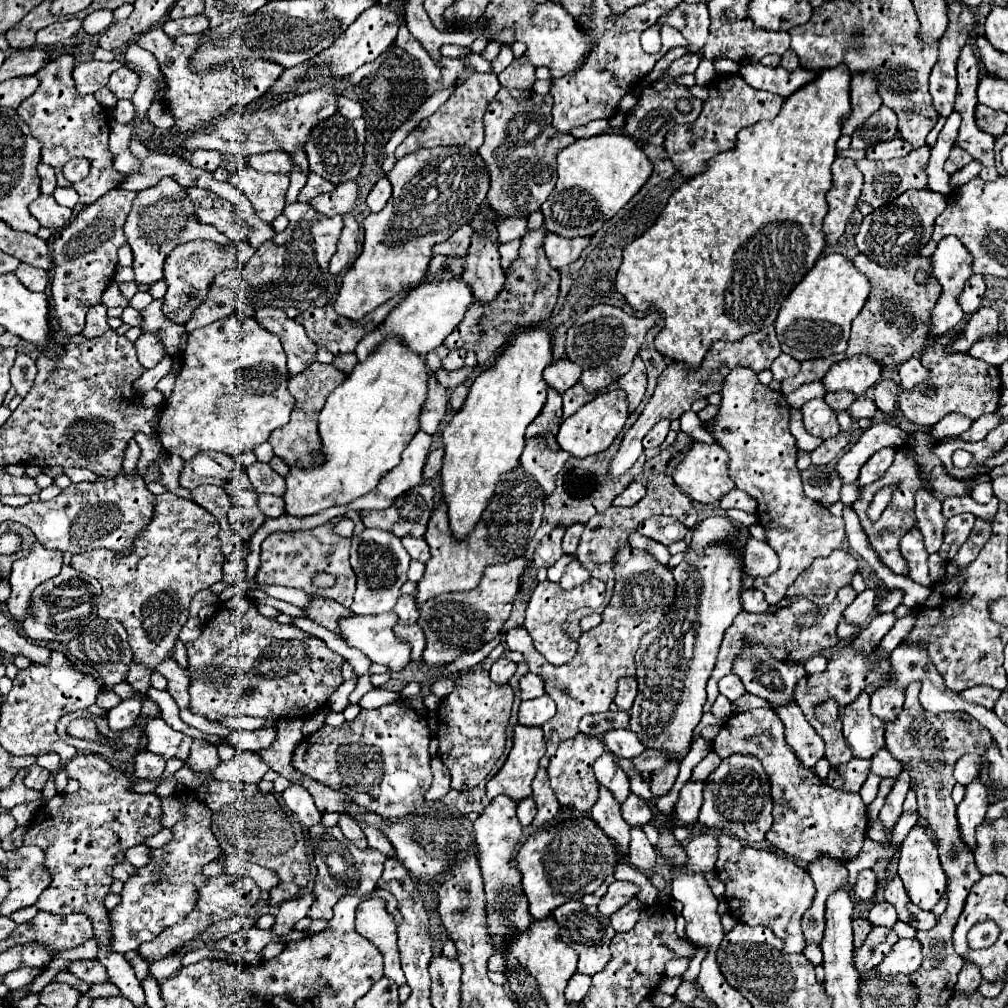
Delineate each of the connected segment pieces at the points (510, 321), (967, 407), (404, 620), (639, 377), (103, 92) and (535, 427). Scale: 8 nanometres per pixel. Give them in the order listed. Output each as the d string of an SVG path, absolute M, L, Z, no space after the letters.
M542 226L538 230L530 230L522 238L520 256L512 264L512 272L506 276L504 288L498 298L492 304L482 304L476 300L474 306L466 312L464 320L458 324L458 328L442 342L442 346L446 346L448 350L464 348L468 352L474 352L478 364L482 366L498 354L498 350L508 342L516 326L532 326L552 314L560 292L560 272L550 266L544 254L544 234L548 234L548 230Z
M952 328L948 330L942 338L936 338L936 342L932 342L932 346L928 346L928 350L922 350L920 362L926 370L938 370L938 384L928 382L928 386L934 388L934 396L926 396L922 390L910 390L910 392L900 392L898 396L898 406L904 412L904 416L922 426L922 428L932 428L934 424L938 424L946 414L950 412L960 412L966 414L970 418L980 418L982 414L990 414L996 412L998 402L1000 402L1000 370L996 366L990 366L986 362L974 360L970 358L970 354L952 354L946 352L946 346L952 344L952 340L956 340L960 334L960 328Z
M402 594L398 598L398 602L394 606L394 612L398 614L398 624L402 624L402 626L414 624L418 620L418 616L420 616L414 596L406 596L406 594Z
M640 356L634 358L634 366L628 374L624 374L620 380L616 380L608 386L608 390L616 390L616 388L620 388L628 394L628 410L634 412L646 392L646 368L644 368L644 362L640 360Z
M104 86L104 88L100 88L94 96L96 96L96 100L98 100L104 108L112 108L112 106L118 102L118 98L116 98L116 96L106 88L106 86Z
M548 388L548 402L544 406L544 410L538 414L538 418L528 426L526 430L526 438L544 438L548 442L550 450L558 450L556 444L556 434L558 434L558 426L562 422L562 396Z

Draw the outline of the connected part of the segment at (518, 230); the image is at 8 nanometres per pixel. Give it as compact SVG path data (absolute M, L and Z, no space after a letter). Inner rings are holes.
M508 218L498 224L498 240L510 242L522 238L528 232L528 218Z

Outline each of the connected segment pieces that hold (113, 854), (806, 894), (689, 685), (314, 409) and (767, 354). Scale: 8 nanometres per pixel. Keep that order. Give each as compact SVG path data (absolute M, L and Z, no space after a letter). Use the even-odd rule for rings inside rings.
M78 754L65 764L64 769L69 778L80 782L80 788L74 794L58 794L48 804L40 806L24 836L24 844L34 844L44 850L46 868L52 876L52 882L38 898L36 908L50 914L86 914L92 920L94 938L100 944L96 960L106 966L108 978L120 988L120 994L134 1006L142 1006L146 996L132 966L124 956L110 950L110 920L104 898L114 880L114 864L124 860L128 848L144 842L146 836L162 828L160 800L154 794L130 792L128 778L94 754Z
M726 834L718 836L720 854L716 874L726 886L726 902L730 914L748 926L766 926L784 940L788 952L802 952L806 940L802 934L802 916L812 906L816 894L814 882L808 872L794 860L780 856L772 850L752 848L738 838Z
M708 546L708 550L698 556L696 550L688 548L684 560L672 570L676 580L676 598L670 606L668 614L664 614L660 626L644 634L640 640L640 648L636 650L636 680L638 680L638 696L630 708L630 730L638 734L640 742L646 748L664 750L664 754L672 754L672 762L650 776L652 798L666 796L678 776L678 766L682 758L690 752L692 734L696 724L702 718L702 706L706 702L706 682L716 666L716 656L720 642L724 638L724 630L732 624L736 614L742 610L740 592L744 586L742 572L742 554L740 550L728 550L728 546Z
M314 362L310 368L306 368L304 372L300 372L300 374L290 378L288 390L296 398L296 406L292 410L292 418L290 418L290 422L286 426L274 430L270 440L268 440L272 450L274 450L274 456L284 460L290 468L292 466L312 468L316 464L324 464L322 446L320 446L320 434L318 434L318 414L324 408L324 402L326 402L328 394L338 384L342 384L344 378L346 378L346 374L340 372L336 366L320 364L320 362Z
M766 326L762 328L760 332L754 332L754 334L748 334L746 338L742 338L740 342L716 342L712 344L712 348L708 350L702 366L698 370L688 370L684 364L676 364L672 362L660 376L658 376L658 384L656 384L656 390L654 394L650 396L644 412L640 414L640 418L630 426L630 430L626 432L622 444L620 444L620 450L616 454L616 458L610 462L610 476L618 478L620 474L624 474L626 470L630 470L634 466L634 462L638 460L638 456L642 454L642 438L648 434L648 430L660 422L662 418L668 418L668 420L676 420L680 418L684 412L690 410L692 402L700 400L700 398L706 398L714 392L720 392L722 390L722 382L724 378L728 376L728 372L736 366L744 366L744 368L750 368L754 370L756 374L762 372L762 370L770 370L772 362L782 354L780 350L780 342L776 338L776 332L774 332L774 326Z

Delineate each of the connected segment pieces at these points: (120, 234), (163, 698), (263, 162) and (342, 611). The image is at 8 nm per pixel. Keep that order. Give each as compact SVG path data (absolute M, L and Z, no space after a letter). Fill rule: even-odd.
M116 188L102 198L98 198L94 204L88 204L80 210L80 214L52 240L52 258L54 258L54 270L52 270L52 300L54 300L54 312L56 320L60 322L60 328L68 332L70 336L80 334L84 328L86 314L92 306L100 304L100 298L106 290L106 286L114 278L114 270L118 264L116 252L120 246L126 244L124 236L124 222L130 212L130 206L136 198L136 192Z
M148 690L148 696L160 706L160 710L162 710L162 720L164 722L168 722L168 726L172 726L174 730L178 730L178 732L184 732L184 734L188 734L188 736L192 736L192 738L196 738L196 740L208 740L208 742L214 746L220 746L222 744L222 738L217 735L208 735L200 732L200 730L196 730L196 728L190 728L188 724L184 724L182 722L182 718L178 716L178 704L174 702L174 698L164 690Z
M268 152L268 154L256 154L256 156L246 156L242 158L244 166L250 166L258 172L284 172L290 174L292 172L292 162L288 158L288 154L284 152Z
M314 598L312 606L306 612L308 612L310 620L318 622L320 626L328 628L334 634L336 634L336 626L338 626L340 618L346 618L348 614L352 614L350 608L344 608L342 604L338 604L334 600L324 600L324 598Z

